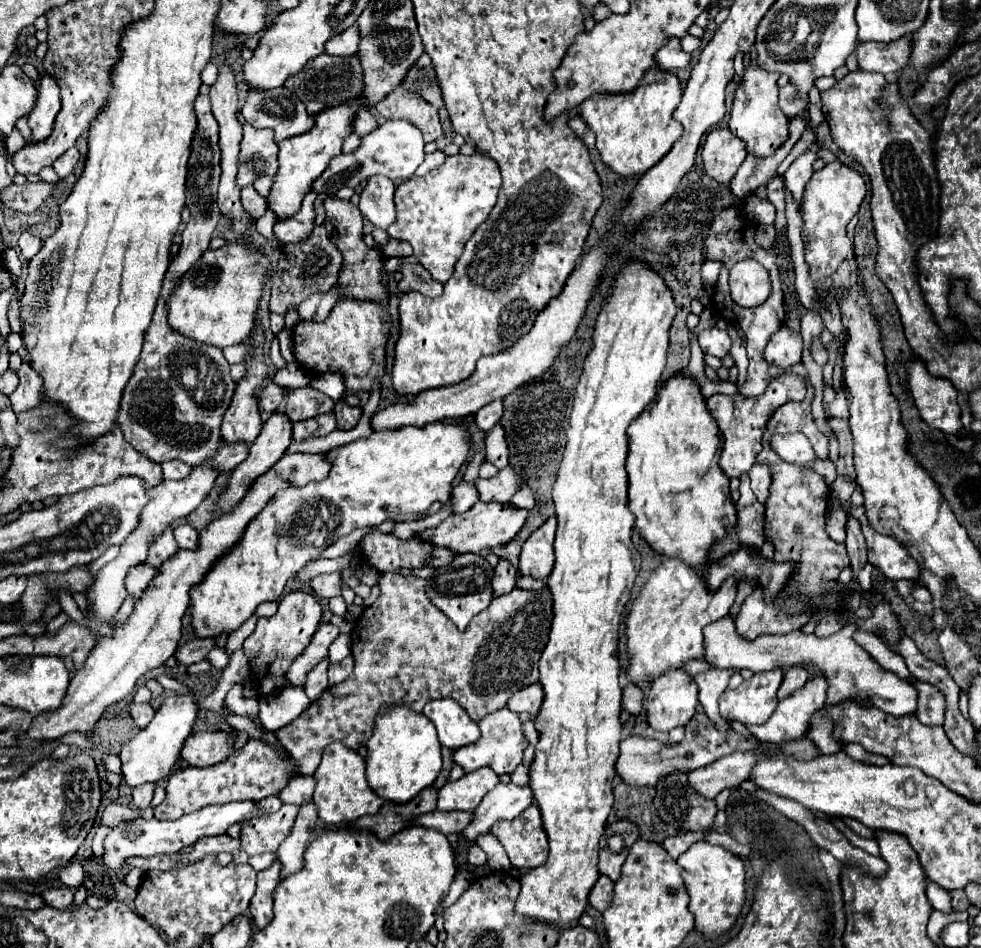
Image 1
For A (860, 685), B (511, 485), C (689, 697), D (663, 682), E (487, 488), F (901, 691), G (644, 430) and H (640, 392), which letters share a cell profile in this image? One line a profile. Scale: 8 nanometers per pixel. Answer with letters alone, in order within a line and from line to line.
A F
B E
C D
G
H

